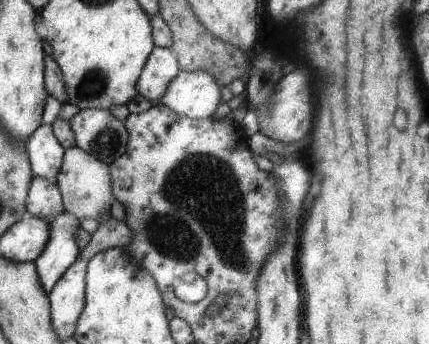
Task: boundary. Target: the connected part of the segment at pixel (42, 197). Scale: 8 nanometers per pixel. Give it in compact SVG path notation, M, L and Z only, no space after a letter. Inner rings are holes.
M32 176L26 199L26 211L43 219L64 211L61 194L55 180Z

